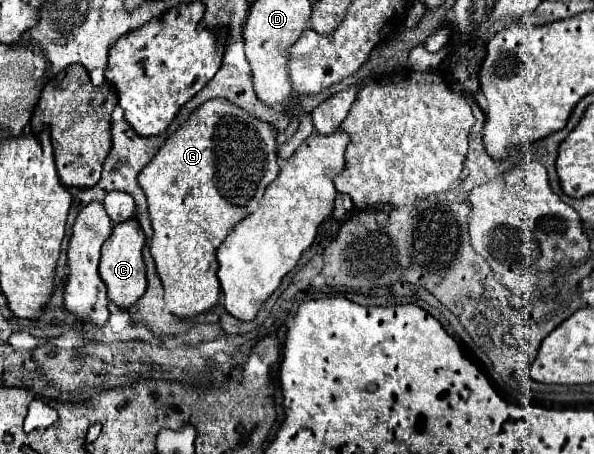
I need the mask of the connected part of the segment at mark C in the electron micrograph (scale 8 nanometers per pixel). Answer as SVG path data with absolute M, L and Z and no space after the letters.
M136 219L116 225L112 237L104 243L100 259L100 277L108 287L110 301L122 309L130 309L146 291L146 265L142 259L142 249L144 249L144 231L140 229Z

